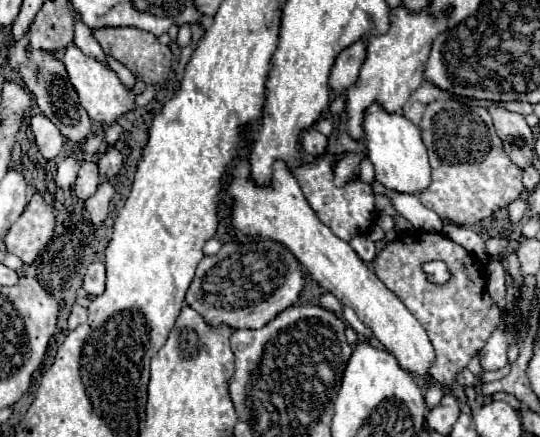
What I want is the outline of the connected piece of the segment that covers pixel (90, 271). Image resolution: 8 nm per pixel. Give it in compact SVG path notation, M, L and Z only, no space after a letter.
M93 262L87 268L87 274L83 278L83 288L93 296L99 296L105 290L105 264L103 262Z

